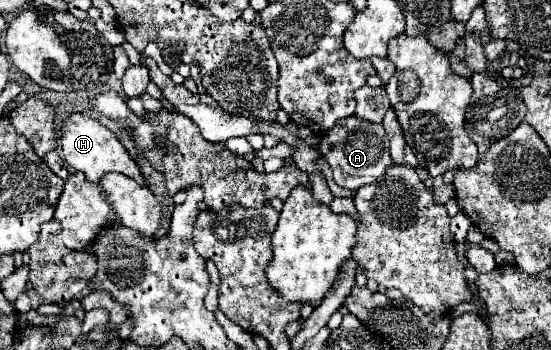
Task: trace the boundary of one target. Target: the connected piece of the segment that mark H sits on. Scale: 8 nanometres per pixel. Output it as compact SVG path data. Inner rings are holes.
M71 113L67 119L63 119L61 129L59 129L59 143L61 143L63 161L69 167L73 167L75 171L83 171L87 181L91 181L91 183L97 183L103 173L117 171L117 173L123 173L123 175L135 179L137 183L145 185L145 179L143 179L139 167L129 157L125 147L117 141L115 133L85 113Z

